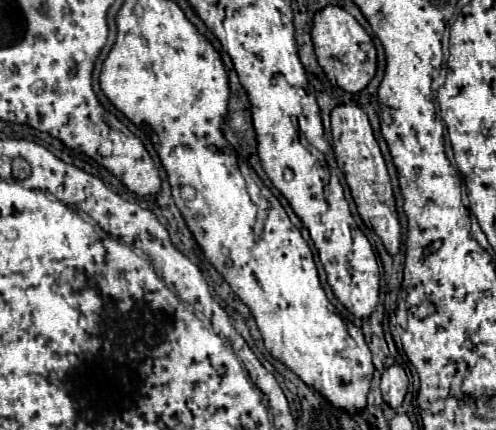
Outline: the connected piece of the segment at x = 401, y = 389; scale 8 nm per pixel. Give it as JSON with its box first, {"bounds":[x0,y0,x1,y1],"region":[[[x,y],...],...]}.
{"bounds":[380,364,408,408],"region":[[[398,364],[390,366],[390,368],[382,374],[380,388],[382,388],[384,402],[386,402],[390,408],[400,408],[402,402],[404,402],[404,396],[406,396],[406,392],[408,392],[408,376],[406,376],[404,368],[398,366]]]}

